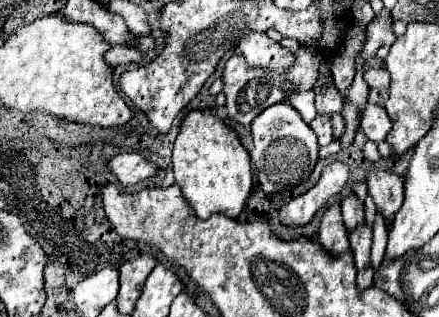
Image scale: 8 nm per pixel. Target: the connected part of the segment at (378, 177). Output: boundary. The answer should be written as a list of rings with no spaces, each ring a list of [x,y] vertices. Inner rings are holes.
[[[371,170],[367,174],[367,186],[369,196],[373,198],[377,210],[383,214],[387,222],[395,218],[395,212],[399,212],[403,204],[403,178],[391,172],[375,172]]]

